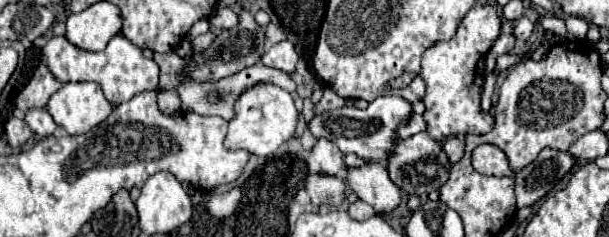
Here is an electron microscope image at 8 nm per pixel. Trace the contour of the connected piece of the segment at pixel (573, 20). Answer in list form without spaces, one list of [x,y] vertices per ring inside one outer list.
[[[569,16],[568,19],[565,20],[565,23],[568,31],[567,39],[569,41],[585,38],[589,25],[584,19],[577,18],[576,16]]]

